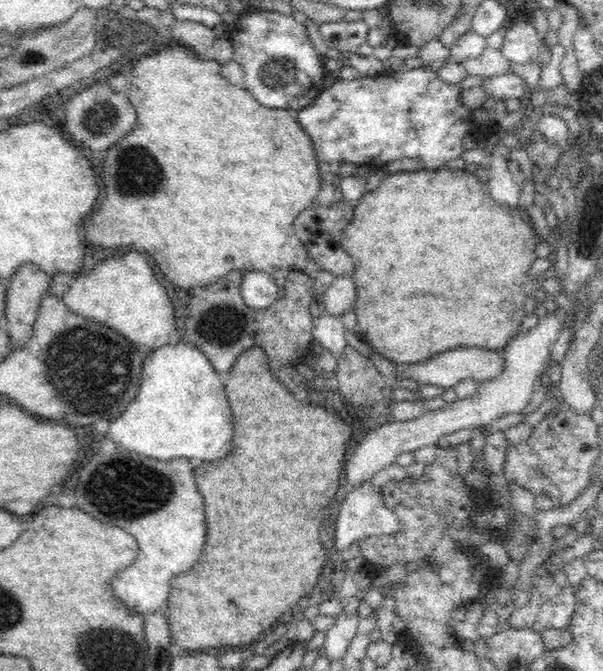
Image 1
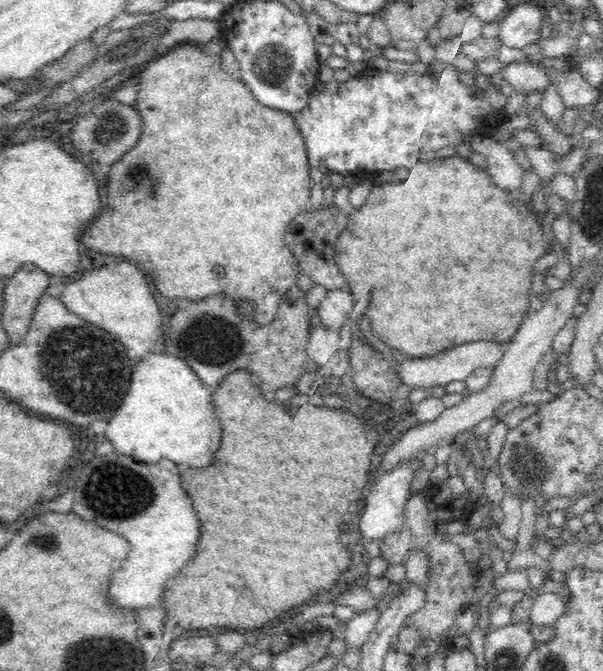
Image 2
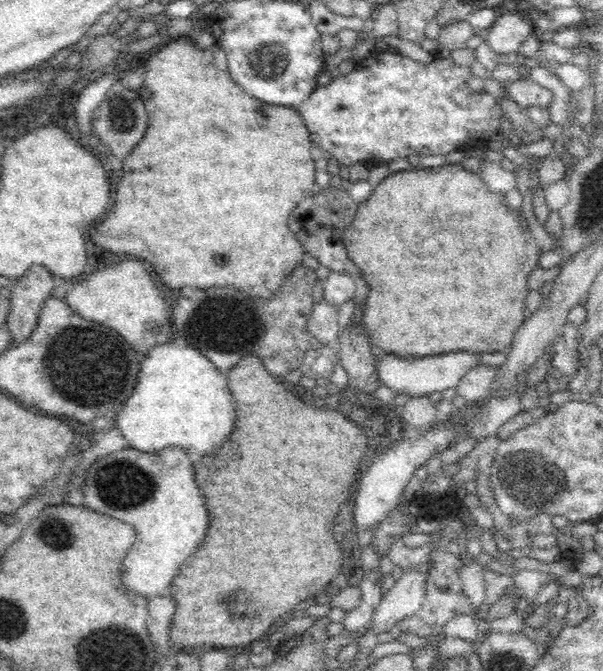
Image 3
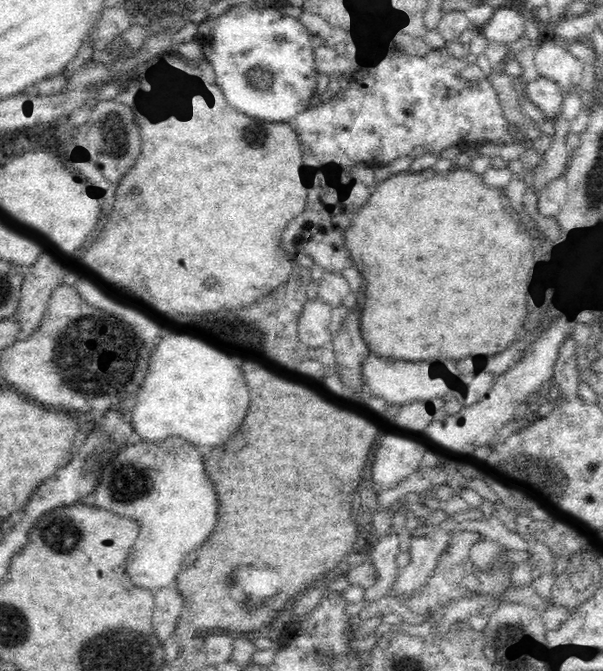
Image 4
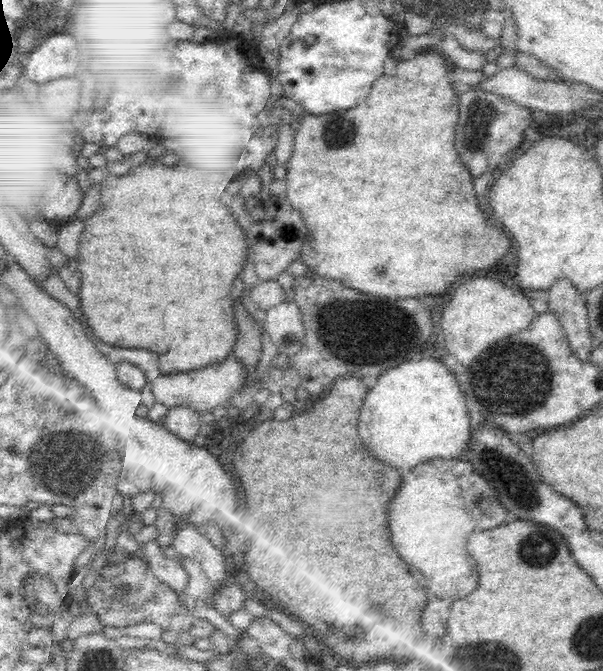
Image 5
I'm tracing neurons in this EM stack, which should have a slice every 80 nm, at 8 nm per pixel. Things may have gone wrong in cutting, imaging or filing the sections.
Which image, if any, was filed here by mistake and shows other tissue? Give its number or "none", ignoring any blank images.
none

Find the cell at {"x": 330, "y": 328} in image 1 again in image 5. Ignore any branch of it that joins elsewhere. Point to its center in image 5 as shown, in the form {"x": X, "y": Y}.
{"x": 284, "y": 323}

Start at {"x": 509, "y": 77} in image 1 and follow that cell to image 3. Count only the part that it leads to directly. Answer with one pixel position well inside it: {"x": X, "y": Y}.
{"x": 528, "y": 94}

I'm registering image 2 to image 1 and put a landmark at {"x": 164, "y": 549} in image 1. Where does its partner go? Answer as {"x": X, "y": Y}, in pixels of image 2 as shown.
{"x": 153, "y": 551}

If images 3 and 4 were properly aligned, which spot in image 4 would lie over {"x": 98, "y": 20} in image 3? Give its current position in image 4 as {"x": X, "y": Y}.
{"x": 88, "y": 41}

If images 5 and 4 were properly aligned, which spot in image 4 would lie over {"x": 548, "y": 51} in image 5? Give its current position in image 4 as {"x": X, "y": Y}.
{"x": 45, "y": 58}

